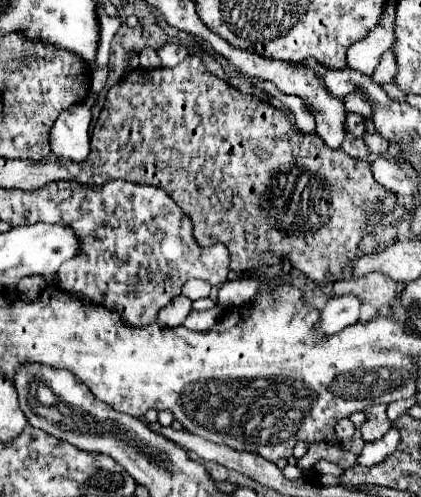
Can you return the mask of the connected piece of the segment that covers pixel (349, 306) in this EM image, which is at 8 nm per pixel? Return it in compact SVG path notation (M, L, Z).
M341 295L341 297L329 299L325 309L321 311L321 319L315 325L317 335L329 337L349 325L355 325L359 319L359 307L361 307L361 301L353 295Z

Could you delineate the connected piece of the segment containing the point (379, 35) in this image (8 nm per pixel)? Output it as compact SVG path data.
M387 3L381 23L365 37L355 41L347 49L347 65L359 73L371 75L379 63L379 57L395 41L395 5Z

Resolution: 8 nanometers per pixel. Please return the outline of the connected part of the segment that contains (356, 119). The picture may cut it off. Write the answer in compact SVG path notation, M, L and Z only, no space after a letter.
M345 111L345 125L357 125L357 129L355 129L355 135L357 137L361 137L363 131L365 131L365 119L359 113Z

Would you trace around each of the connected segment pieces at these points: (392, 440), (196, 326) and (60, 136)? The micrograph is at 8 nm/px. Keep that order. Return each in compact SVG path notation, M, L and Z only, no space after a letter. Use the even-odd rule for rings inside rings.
M393 427L381 441L373 441L373 443L365 443L361 453L357 455L357 463L359 465L377 465L381 463L387 455L391 455L395 451L395 447L399 445L399 431Z
M219 305L207 311L191 311L183 325L191 331L209 331L221 319L221 315L223 315L223 309Z
M85 103L65 109L49 133L51 153L73 161L83 161L89 155L89 123L91 109Z

